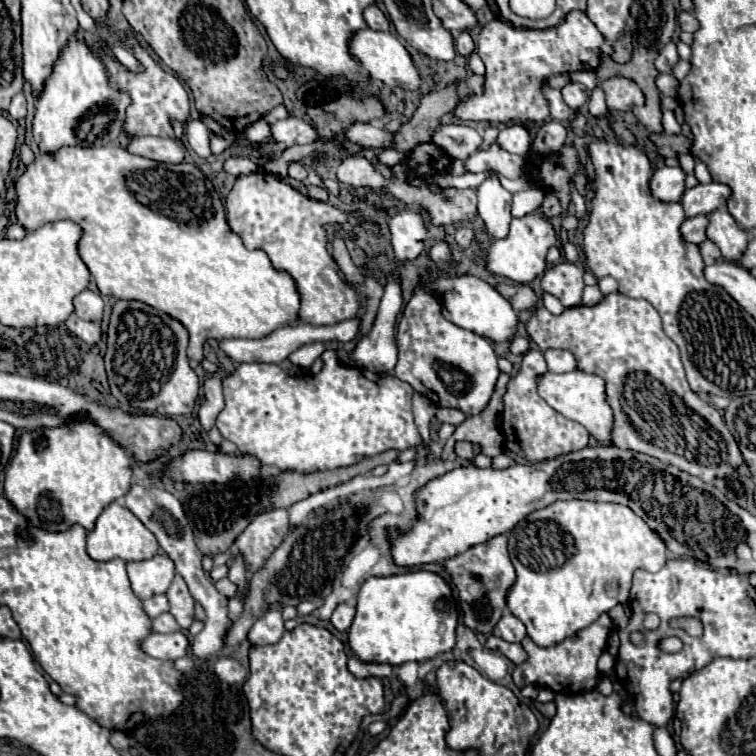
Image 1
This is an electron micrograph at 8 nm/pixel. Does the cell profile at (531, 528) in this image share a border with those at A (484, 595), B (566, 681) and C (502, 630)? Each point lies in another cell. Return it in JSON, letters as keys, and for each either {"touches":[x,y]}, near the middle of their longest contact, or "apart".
{"A":{"touches":[514,570]},"B":{"touches":[566,637]},"C":{"touches":[518,619]}}

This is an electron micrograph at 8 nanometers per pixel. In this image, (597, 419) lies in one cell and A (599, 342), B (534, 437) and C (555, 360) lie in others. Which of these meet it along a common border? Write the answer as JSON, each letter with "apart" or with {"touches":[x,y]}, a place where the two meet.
{"A":{"touches":[605,397]},"B":{"touches":[558,411]},"C":{"touches":[561,372]}}

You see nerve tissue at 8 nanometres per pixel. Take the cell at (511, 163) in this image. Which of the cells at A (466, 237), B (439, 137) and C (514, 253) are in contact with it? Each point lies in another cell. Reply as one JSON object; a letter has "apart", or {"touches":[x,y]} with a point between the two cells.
{"A":"apart","B":{"touches":[472,153]},"C":"apart"}

